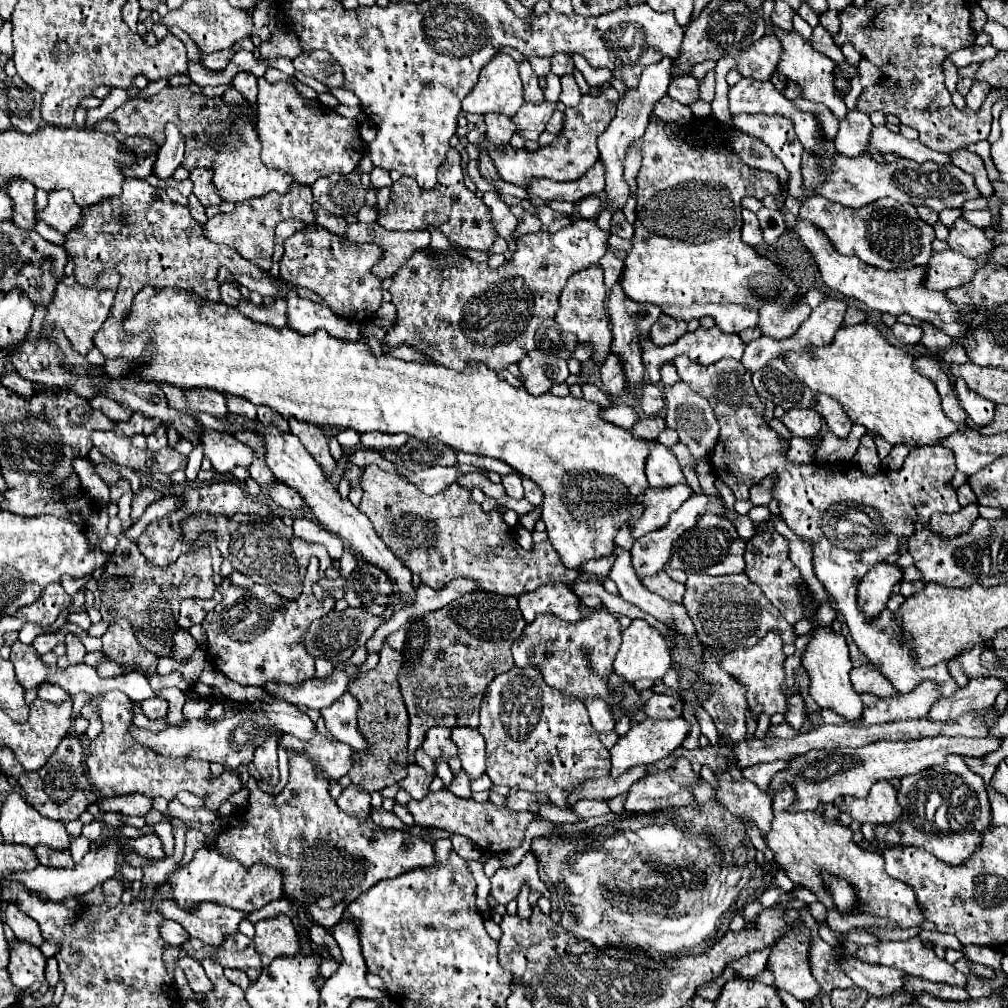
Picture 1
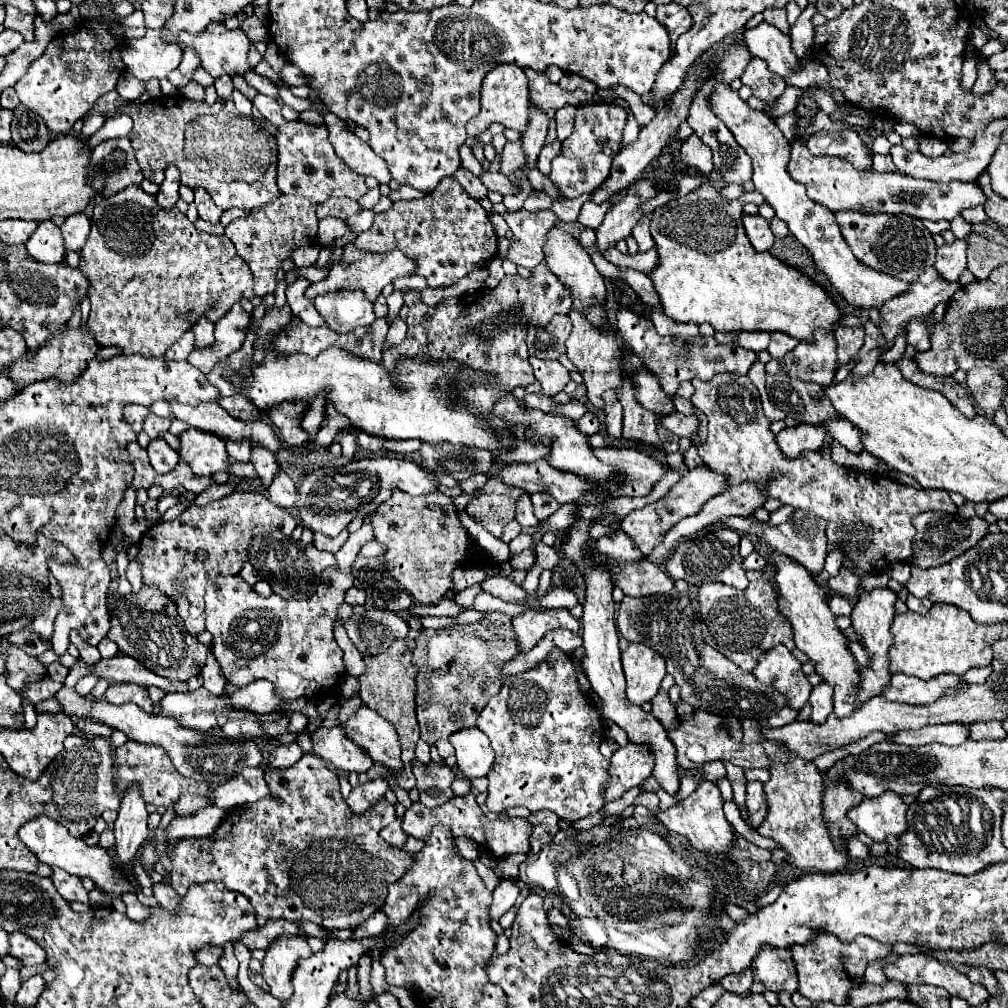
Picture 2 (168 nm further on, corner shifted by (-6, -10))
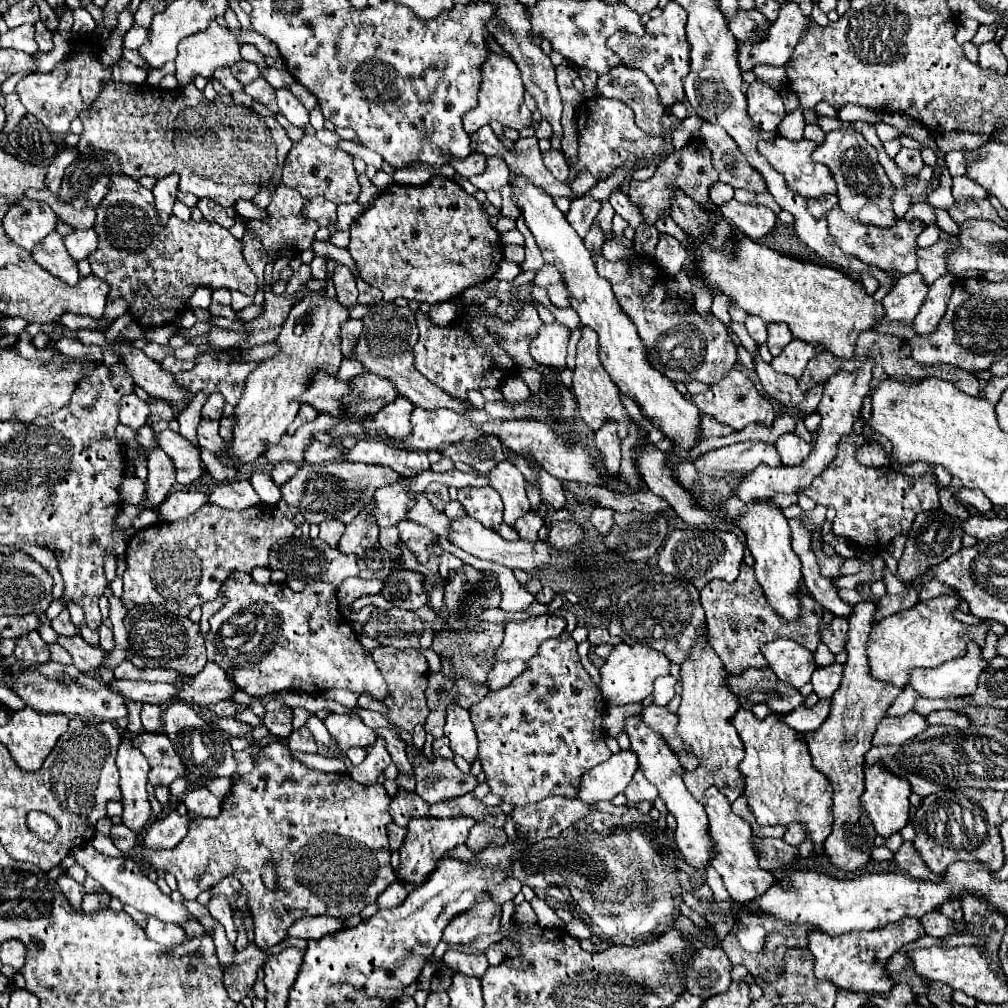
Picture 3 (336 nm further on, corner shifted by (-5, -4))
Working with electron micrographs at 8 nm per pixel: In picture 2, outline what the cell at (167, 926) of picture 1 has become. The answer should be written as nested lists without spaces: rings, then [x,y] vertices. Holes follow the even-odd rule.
[[[205,945],[197,951],[193,951],[193,957],[201,963],[201,965],[217,965],[219,961],[219,955],[223,953],[221,947],[215,947],[215,945]]]

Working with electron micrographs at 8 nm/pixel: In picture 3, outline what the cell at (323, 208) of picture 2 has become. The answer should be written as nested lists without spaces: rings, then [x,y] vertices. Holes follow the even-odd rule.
[[[314,197],[304,203],[302,215],[316,221],[318,225],[330,225],[336,221],[336,205],[324,197]]]

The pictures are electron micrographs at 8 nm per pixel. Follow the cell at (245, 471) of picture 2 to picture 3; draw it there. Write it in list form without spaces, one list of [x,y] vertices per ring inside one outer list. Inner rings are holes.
[[[202,421],[198,425],[198,443],[200,443],[200,447],[204,447],[216,455],[224,453],[226,443],[218,435],[218,421]]]

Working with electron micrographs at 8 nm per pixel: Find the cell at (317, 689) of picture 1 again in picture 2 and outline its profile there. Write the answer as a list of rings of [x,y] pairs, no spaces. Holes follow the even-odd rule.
[[[263,679],[237,689],[231,695],[231,701],[237,707],[251,707],[255,713],[289,713],[285,707],[281,707],[283,699],[275,693],[275,687]]]

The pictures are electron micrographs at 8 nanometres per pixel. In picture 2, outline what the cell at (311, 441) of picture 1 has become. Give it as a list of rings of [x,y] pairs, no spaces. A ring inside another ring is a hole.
[[[321,391],[313,400],[310,410],[303,419],[302,426],[311,437],[315,437],[315,433],[318,432],[325,418],[325,404],[325,391]]]

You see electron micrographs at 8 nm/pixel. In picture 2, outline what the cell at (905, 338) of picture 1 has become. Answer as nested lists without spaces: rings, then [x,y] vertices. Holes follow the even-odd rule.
[[[913,319],[907,325],[907,343],[913,345],[917,351],[927,351],[929,345],[929,335],[927,335],[927,325],[919,319]]]

